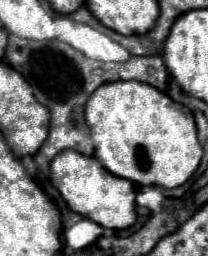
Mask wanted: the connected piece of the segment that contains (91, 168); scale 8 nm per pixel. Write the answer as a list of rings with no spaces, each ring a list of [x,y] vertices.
[[[63,150],[51,162],[51,184],[61,192],[73,212],[103,228],[125,230],[135,224],[135,184],[109,174],[95,156],[83,156],[77,150]]]

